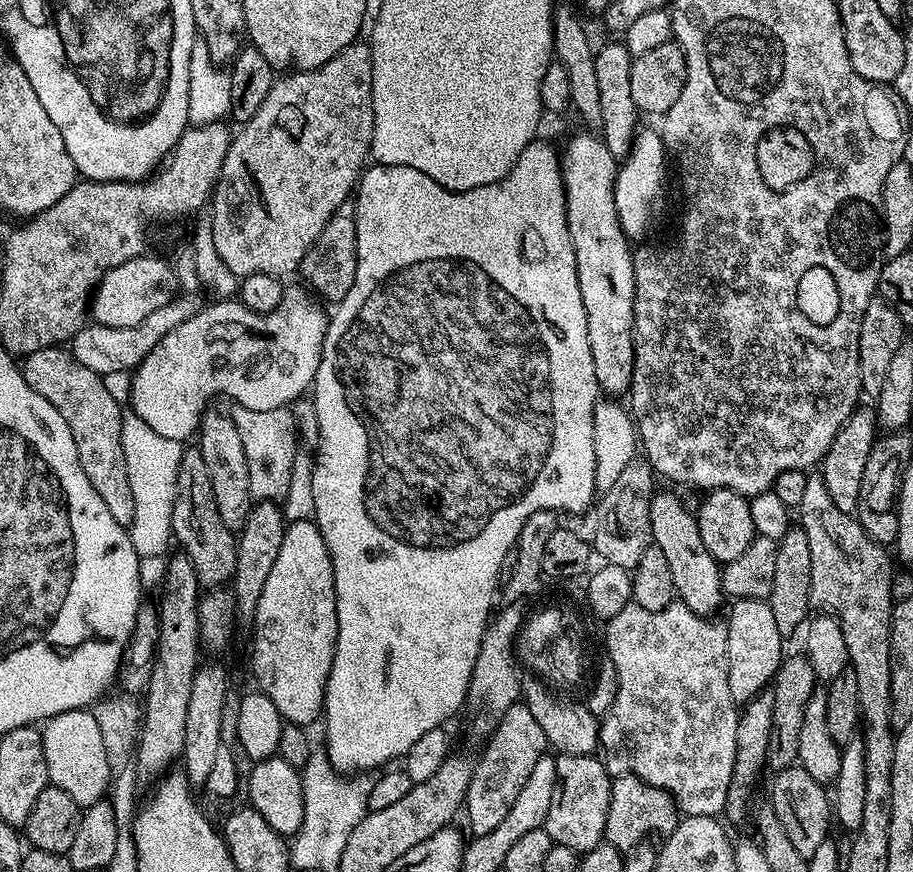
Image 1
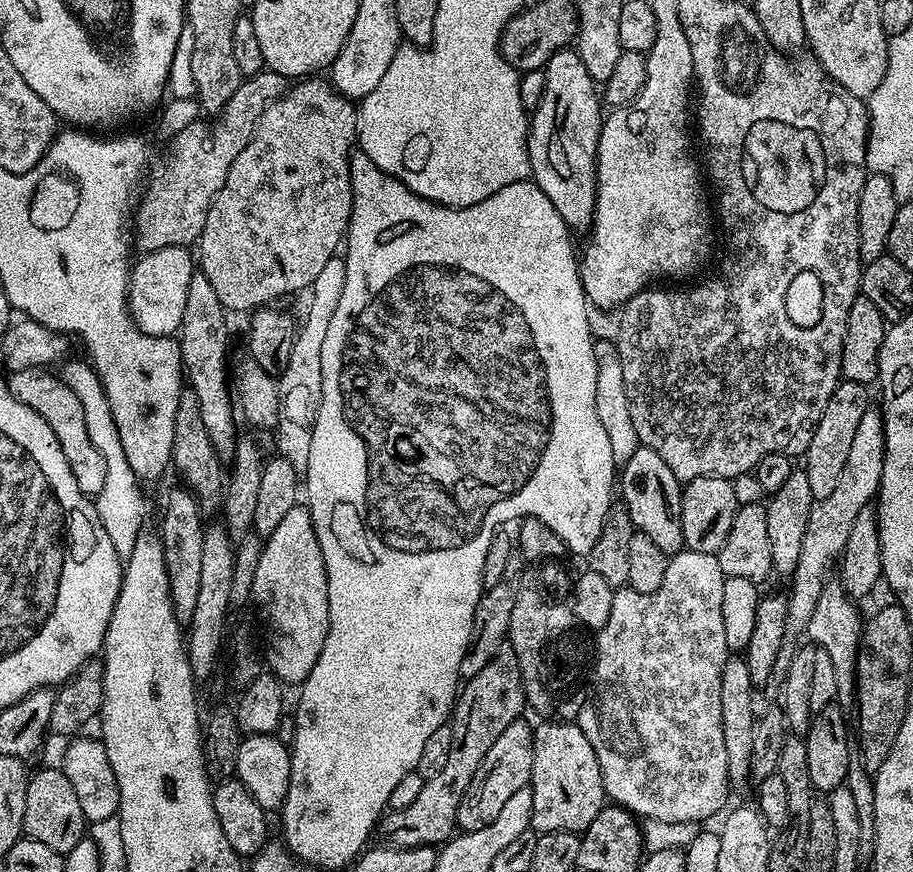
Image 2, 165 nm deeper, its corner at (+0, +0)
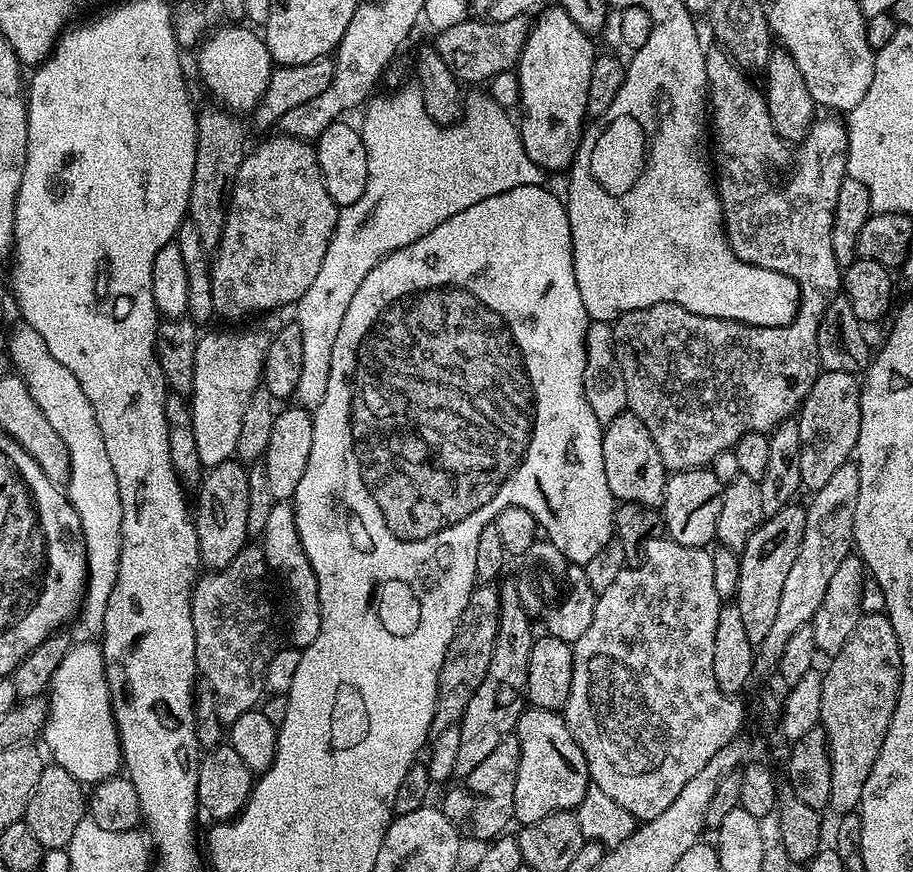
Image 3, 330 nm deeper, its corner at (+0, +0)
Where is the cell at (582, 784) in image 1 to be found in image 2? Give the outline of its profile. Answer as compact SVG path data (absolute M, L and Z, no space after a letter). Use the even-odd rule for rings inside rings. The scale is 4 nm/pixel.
M548 720L532 729L534 766L530 787L534 798L533 833L574 832L582 834L606 807L602 770L590 746L590 738L582 734L579 723Z

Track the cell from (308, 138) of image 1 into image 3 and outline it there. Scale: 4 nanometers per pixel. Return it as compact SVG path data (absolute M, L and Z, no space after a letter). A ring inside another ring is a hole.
M272 135L264 138L269 140L262 141L253 152L251 149L242 166L238 166L238 178L234 178L234 190L228 203L226 226L222 230L220 245L210 260L212 307L217 317L234 320L230 322L239 321L239 316L248 318L300 300L318 275L318 266L322 266L326 246L334 234L338 205L334 198L330 198L330 190L326 190L315 147L296 136Z

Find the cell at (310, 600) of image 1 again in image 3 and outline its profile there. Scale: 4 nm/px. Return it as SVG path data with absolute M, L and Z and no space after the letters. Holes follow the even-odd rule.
M275 501L273 510L267 516L262 547L269 569L275 575L276 572L280 575L280 580L288 587L288 596L292 599L291 643L301 650L306 649L310 646L310 642L314 642L314 638L318 638L322 626L318 578L314 578L314 566L310 566L310 558L306 558L306 550L302 550L302 538L298 538L298 526L289 501Z

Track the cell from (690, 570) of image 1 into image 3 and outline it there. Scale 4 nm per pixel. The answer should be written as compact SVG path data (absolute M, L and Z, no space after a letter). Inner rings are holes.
M625 411L604 428L602 462L606 466L606 486L620 502L631 502L659 509L664 502L666 469L658 454L658 446L650 438L650 430L642 426L635 414Z

